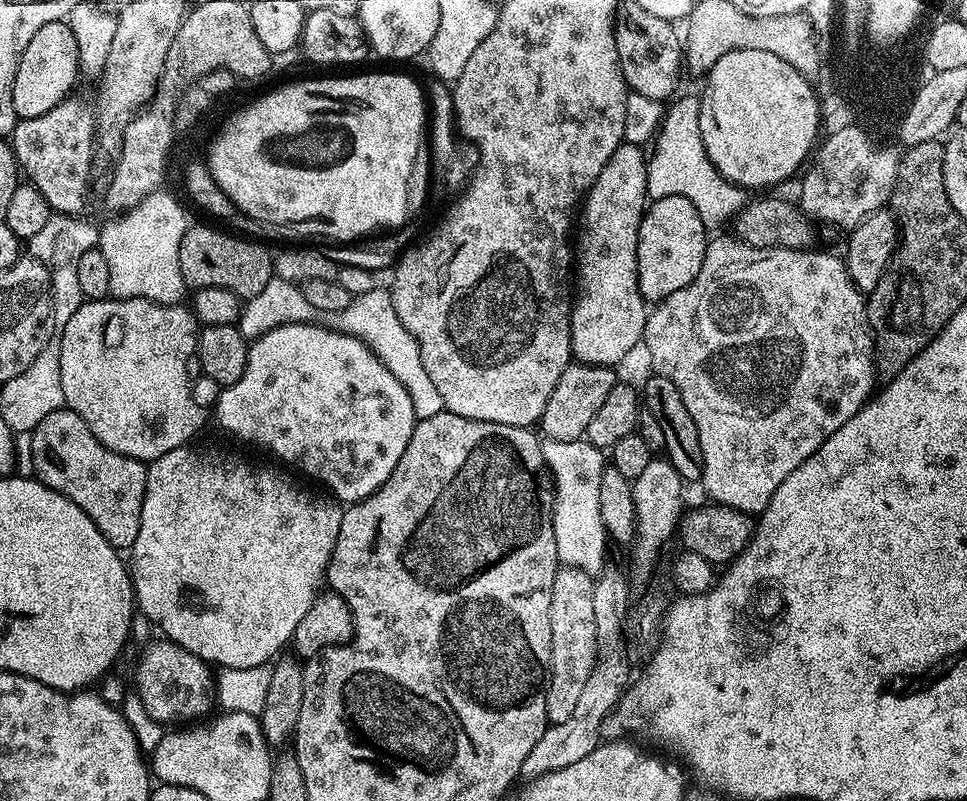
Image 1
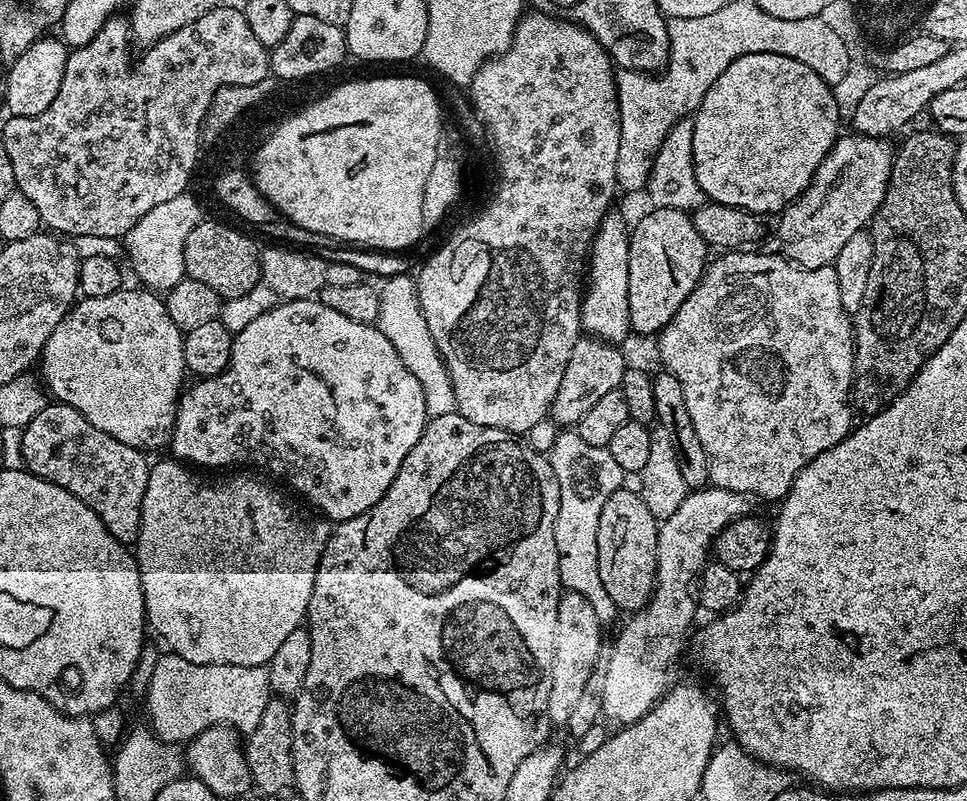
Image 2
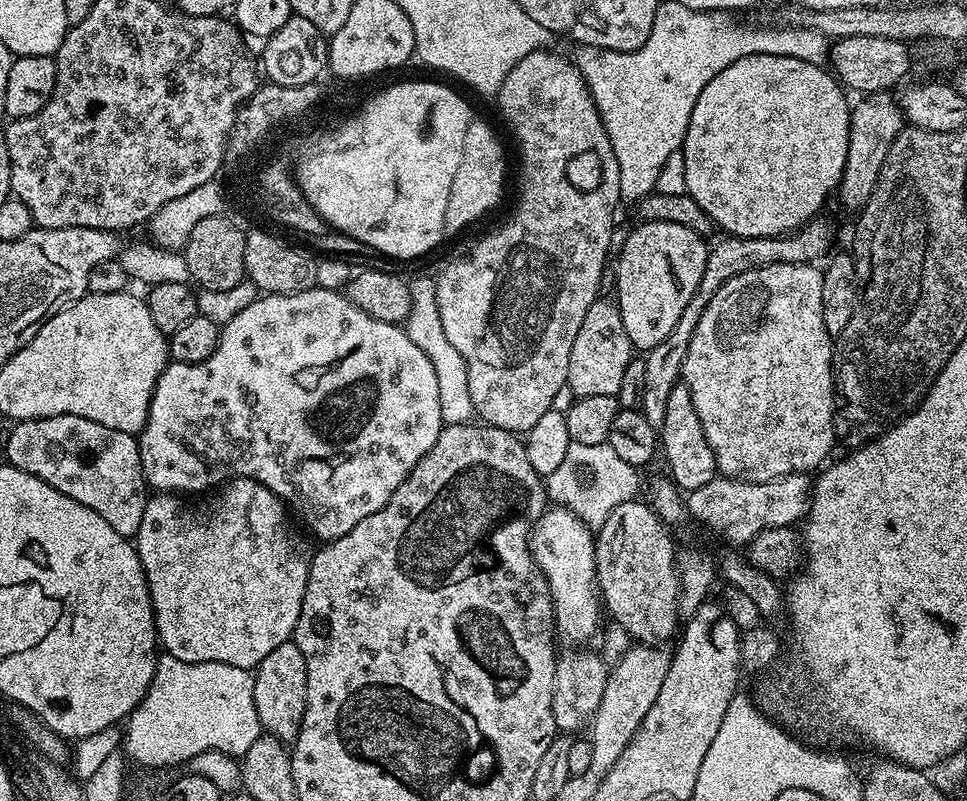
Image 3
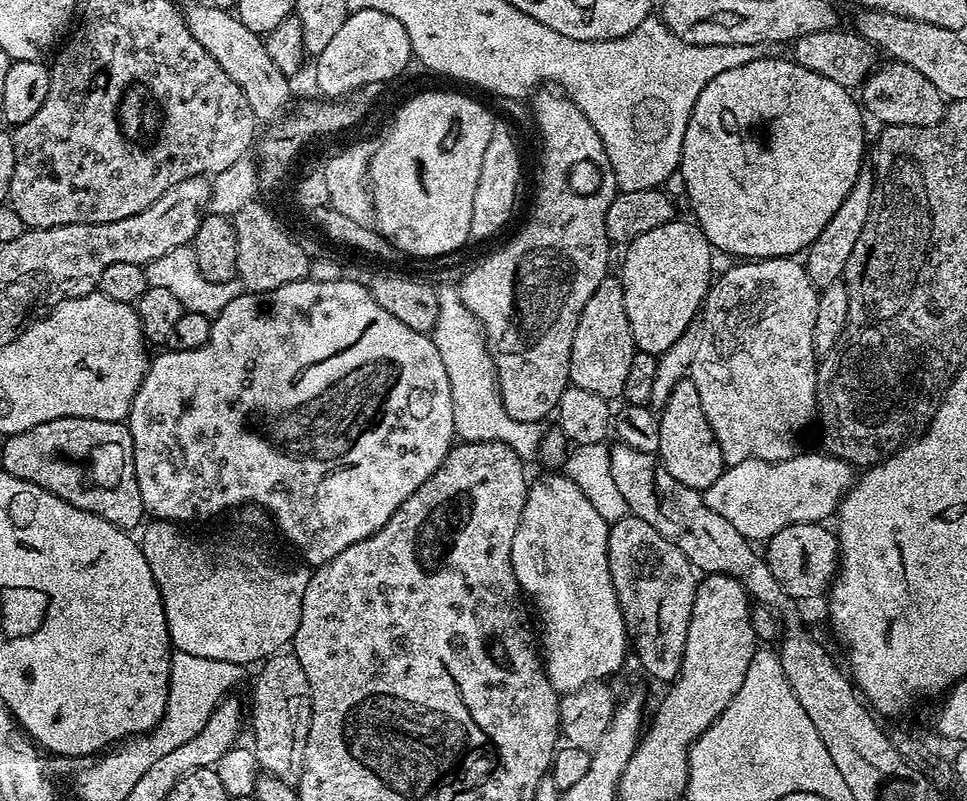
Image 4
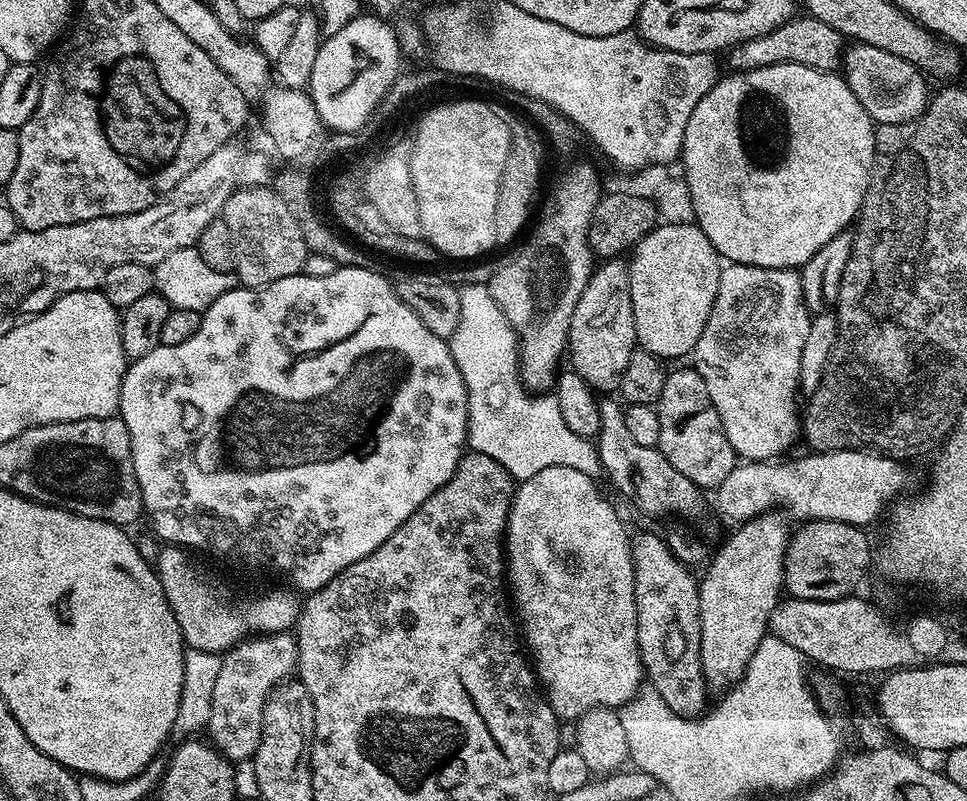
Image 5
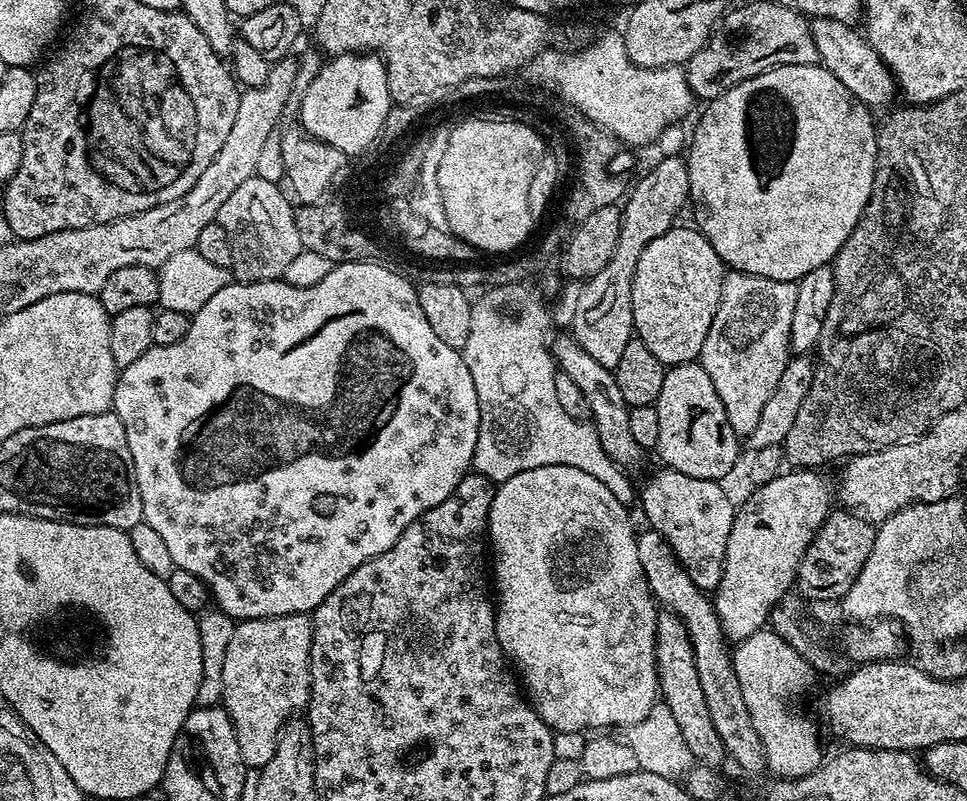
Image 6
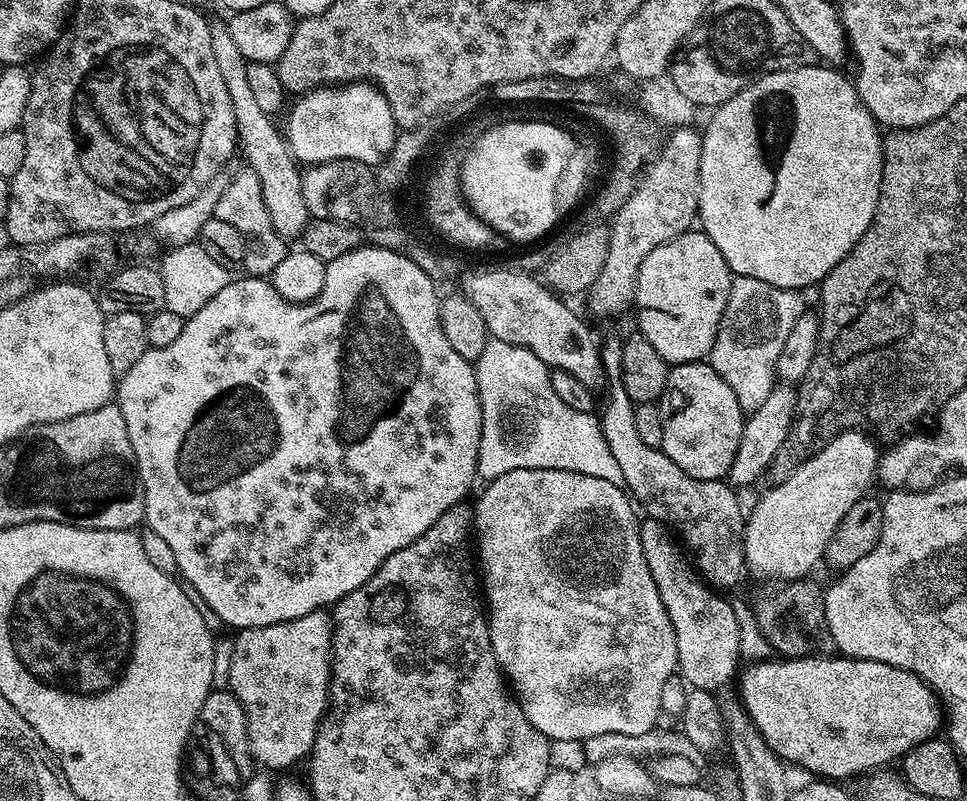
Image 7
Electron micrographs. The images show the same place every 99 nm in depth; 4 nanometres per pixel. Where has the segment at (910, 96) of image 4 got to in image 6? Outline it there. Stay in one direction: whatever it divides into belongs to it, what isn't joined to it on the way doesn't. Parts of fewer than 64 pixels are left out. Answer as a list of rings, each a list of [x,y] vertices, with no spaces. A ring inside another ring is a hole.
[[[815,17],[810,26],[814,42],[817,43],[821,65],[830,70],[830,74],[834,74],[834,78],[838,78],[838,82],[842,82],[842,86],[846,86],[846,90],[854,94],[854,98],[858,98],[872,110],[884,107],[887,109],[887,104],[892,99],[897,99],[896,77],[892,75],[878,50],[874,50],[874,46],[868,43],[867,35],[861,34],[853,25],[834,22],[833,19]]]

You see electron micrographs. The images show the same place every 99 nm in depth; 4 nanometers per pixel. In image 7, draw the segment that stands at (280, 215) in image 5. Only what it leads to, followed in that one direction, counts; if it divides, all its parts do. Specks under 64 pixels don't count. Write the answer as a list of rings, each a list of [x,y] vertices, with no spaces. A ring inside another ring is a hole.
[[[241,167],[241,172],[236,172],[229,179],[222,190],[222,198],[218,198],[215,219],[227,222],[234,226],[238,234],[242,234],[246,254],[244,255],[243,271],[252,278],[264,278],[272,273],[274,266],[282,262],[282,258],[290,250],[285,237],[274,230],[274,222],[270,222],[270,214],[266,214],[266,204],[262,202],[262,184],[258,182],[258,174],[250,167]]]

